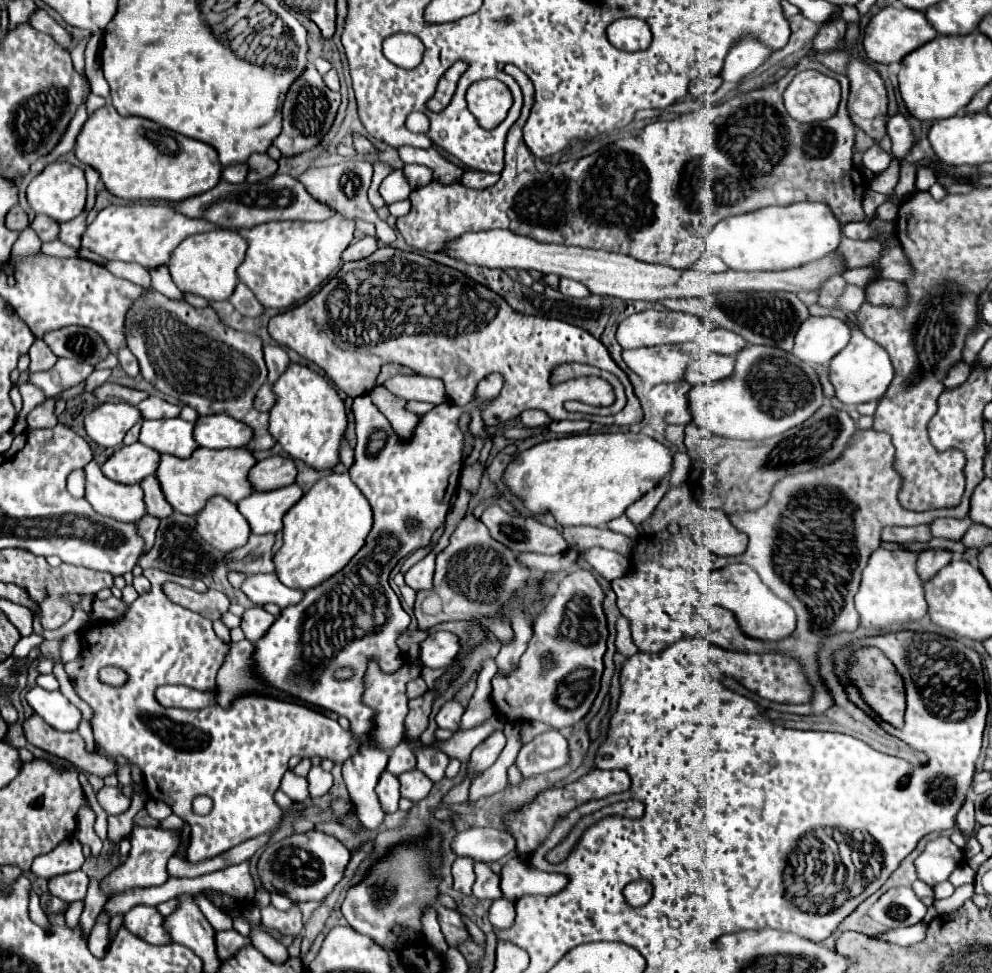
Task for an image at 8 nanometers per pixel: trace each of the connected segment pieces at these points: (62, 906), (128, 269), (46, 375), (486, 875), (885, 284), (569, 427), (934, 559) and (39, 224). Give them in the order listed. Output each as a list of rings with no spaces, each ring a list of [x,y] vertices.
[[[42,894],[42,896],[40,896],[40,906],[42,906],[42,910],[50,916],[50,914],[64,914],[64,912],[68,910],[70,902],[60,900],[60,898],[52,896],[52,894]]]
[[[109,261],[106,264],[106,268],[118,278],[126,278],[134,284],[140,284],[140,286],[150,286],[152,278],[150,278],[150,272],[146,268],[142,268],[138,263],[126,263],[122,261]]]
[[[58,358],[58,362],[46,372],[28,372],[28,382],[42,388],[46,396],[60,396],[64,390],[80,384],[92,374],[92,366],[72,360],[72,358]]]
[[[476,860],[474,862],[474,870],[476,870],[476,882],[474,882],[474,896],[476,898],[490,898],[490,900],[496,900],[502,896],[502,890],[500,890],[500,874],[494,874],[490,870],[490,866],[486,862],[480,862]]]
[[[874,280],[866,288],[866,300],[872,304],[904,304],[904,286],[894,280]]]
[[[563,420],[560,422],[552,421],[548,428],[557,434],[569,435],[586,432],[590,426],[591,422],[588,420]]]
[[[924,550],[918,554],[918,562],[916,562],[916,570],[918,576],[928,582],[934,574],[938,574],[948,562],[950,562],[952,554],[946,550]]]
[[[36,216],[32,222],[34,232],[38,234],[38,238],[42,242],[54,242],[58,240],[58,232],[60,232],[60,224],[56,220],[50,220],[48,216]]]

